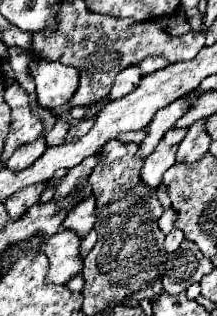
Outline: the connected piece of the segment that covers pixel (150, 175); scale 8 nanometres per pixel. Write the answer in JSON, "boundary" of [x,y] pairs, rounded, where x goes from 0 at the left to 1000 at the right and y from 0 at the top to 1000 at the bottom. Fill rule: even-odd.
{"boundary":[[[783,408],[728,453],[728,465],[664,503],[645,535],[645,566],[691,598],[719,598],[747,579],[747,554],[765,535],[802,522],[802,491],[820,472],[820,453],[848,440],[857,408]]]}

